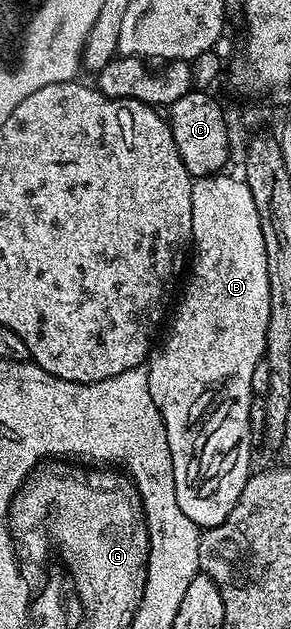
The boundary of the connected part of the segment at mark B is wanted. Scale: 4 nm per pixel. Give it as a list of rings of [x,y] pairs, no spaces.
[[[220,171],[209,177],[196,177],[191,182],[191,198],[193,199],[193,227],[191,240],[195,249],[195,266],[191,269],[188,279],[188,289],[184,291],[179,301],[179,310],[175,313],[175,322],[171,325],[171,334],[163,346],[154,350],[149,364],[146,366],[149,379],[149,395],[153,395],[153,403],[163,416],[169,439],[169,451],[173,455],[173,479],[177,491],[177,503],[193,523],[203,529],[211,529],[220,525],[233,511],[237,499],[241,499],[243,488],[248,477],[253,472],[251,466],[251,443],[253,436],[250,431],[250,409],[253,400],[251,384],[257,379],[255,368],[260,368],[267,351],[267,332],[269,331],[269,267],[265,264],[265,239],[261,236],[261,218],[257,216],[257,203],[253,203],[253,191],[249,191],[246,181],[238,176],[226,177],[226,172]]]

